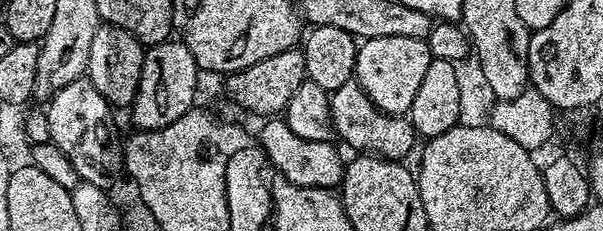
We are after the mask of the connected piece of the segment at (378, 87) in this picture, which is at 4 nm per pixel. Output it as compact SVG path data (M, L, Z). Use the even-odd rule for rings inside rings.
M371 38L370 40L361 40L357 49L355 79L379 111L386 112L389 116L405 116L408 113L411 102L415 102L415 93L418 92L419 85L422 84L423 78L427 74L427 66L431 66L433 60L428 39Z

